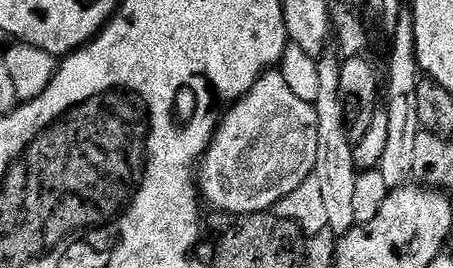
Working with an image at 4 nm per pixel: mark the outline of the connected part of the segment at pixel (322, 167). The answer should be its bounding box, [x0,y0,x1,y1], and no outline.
[315,64,358,237]

